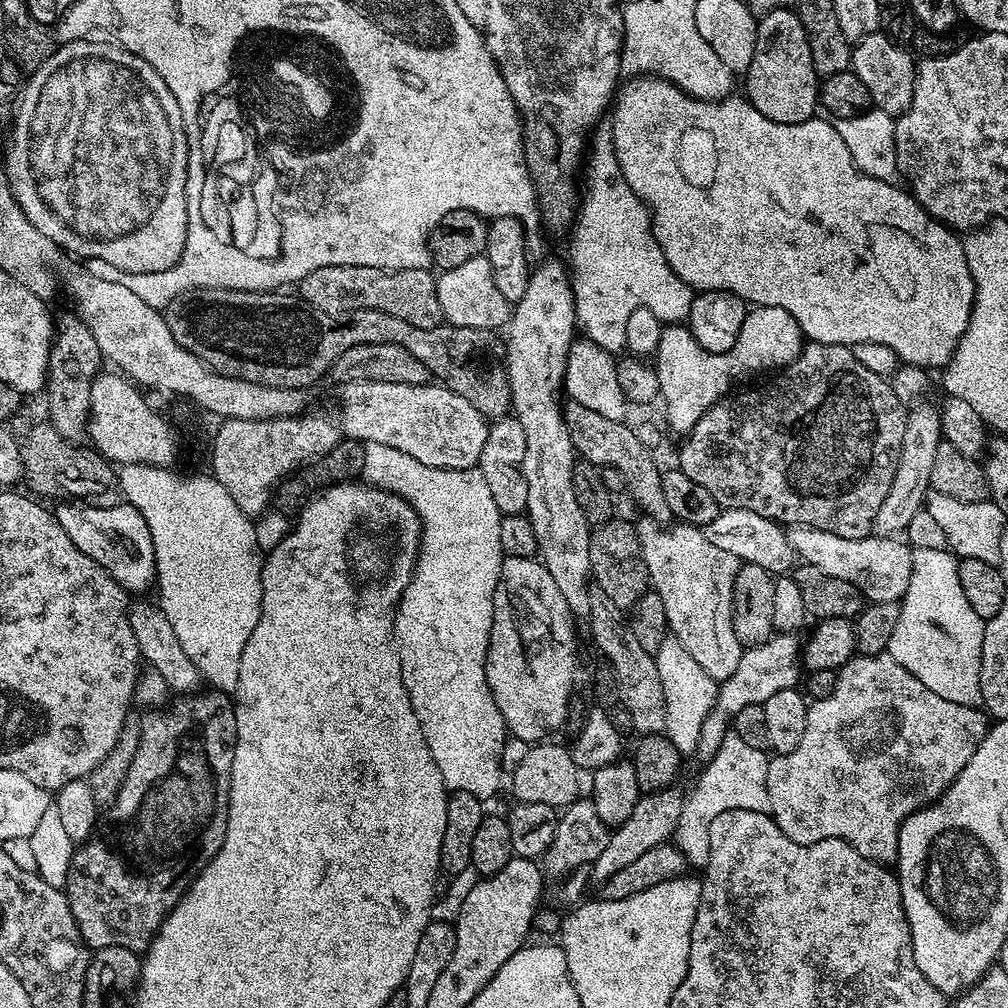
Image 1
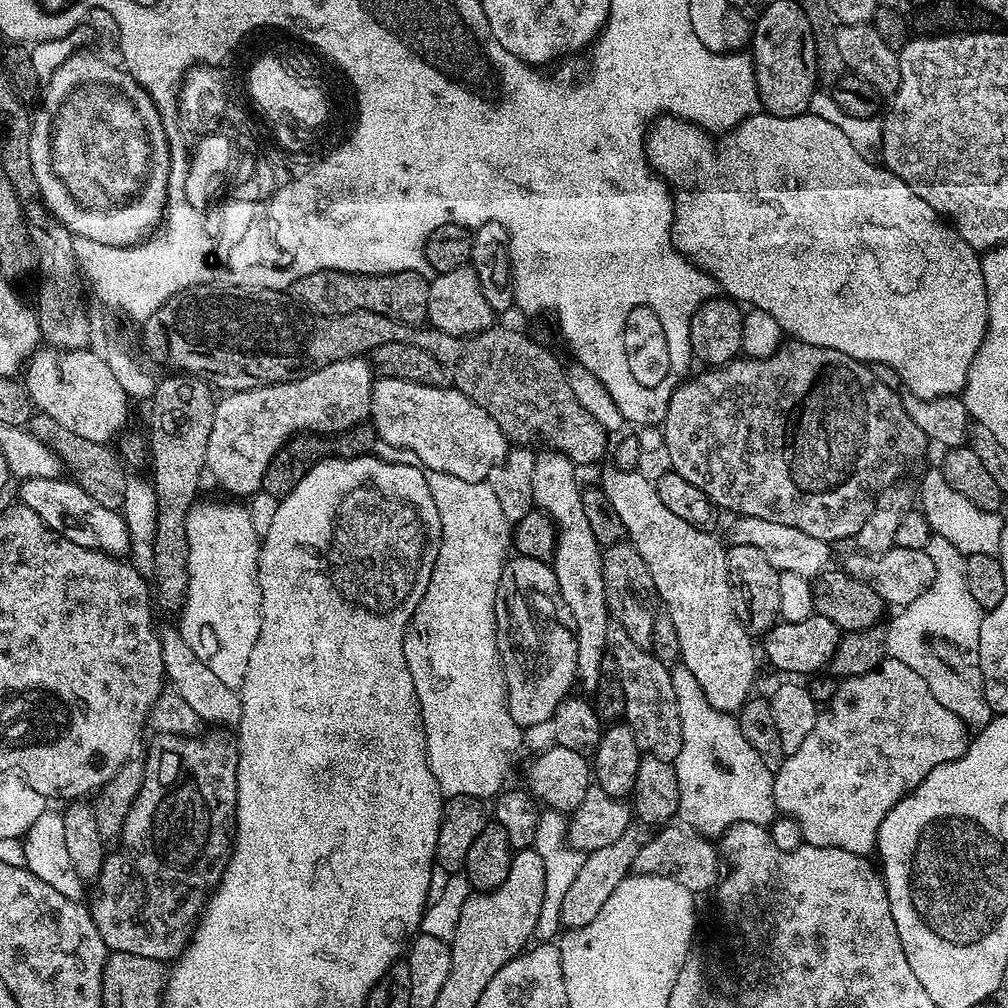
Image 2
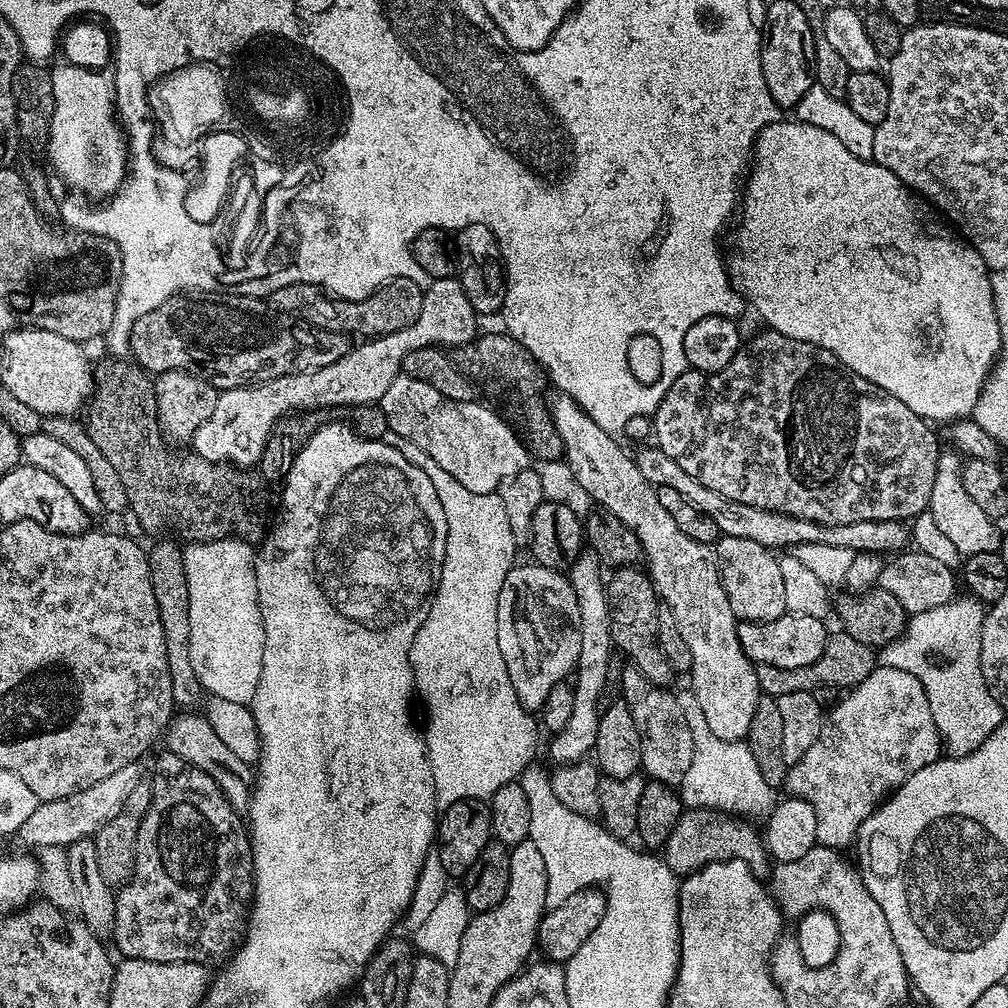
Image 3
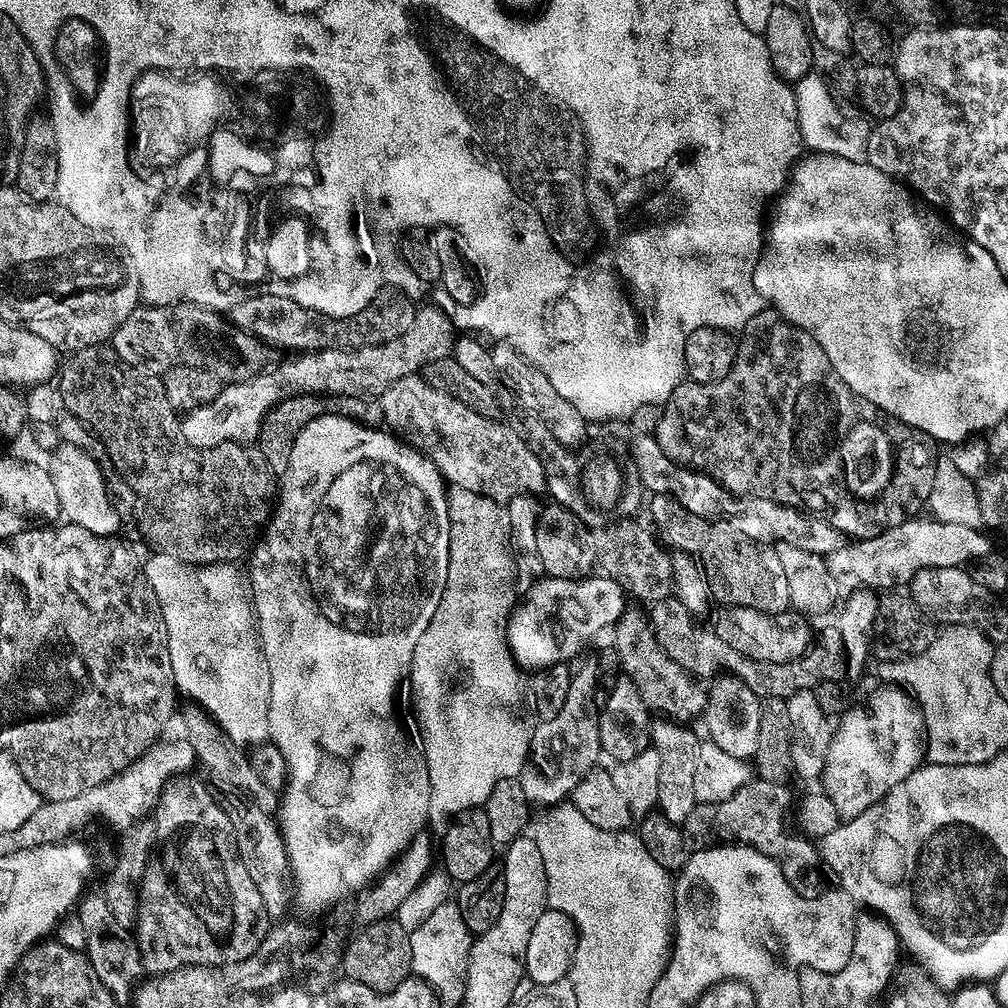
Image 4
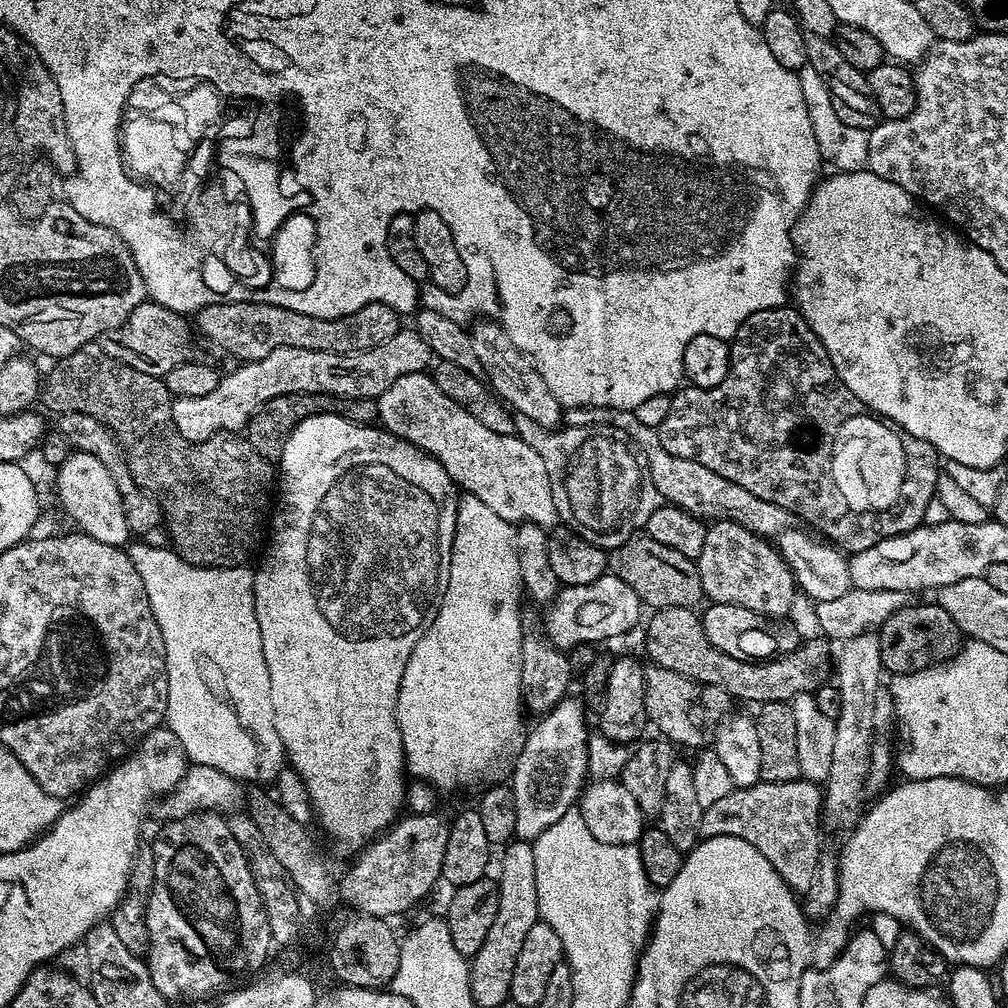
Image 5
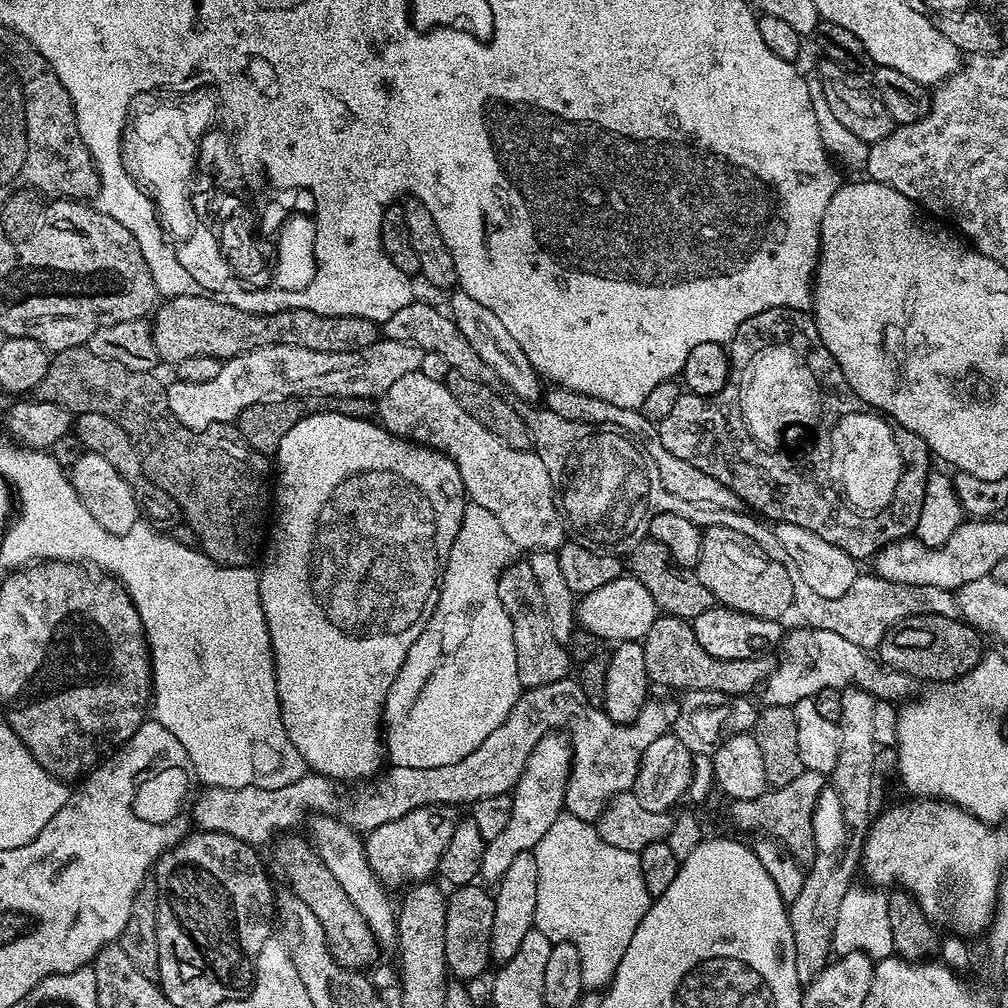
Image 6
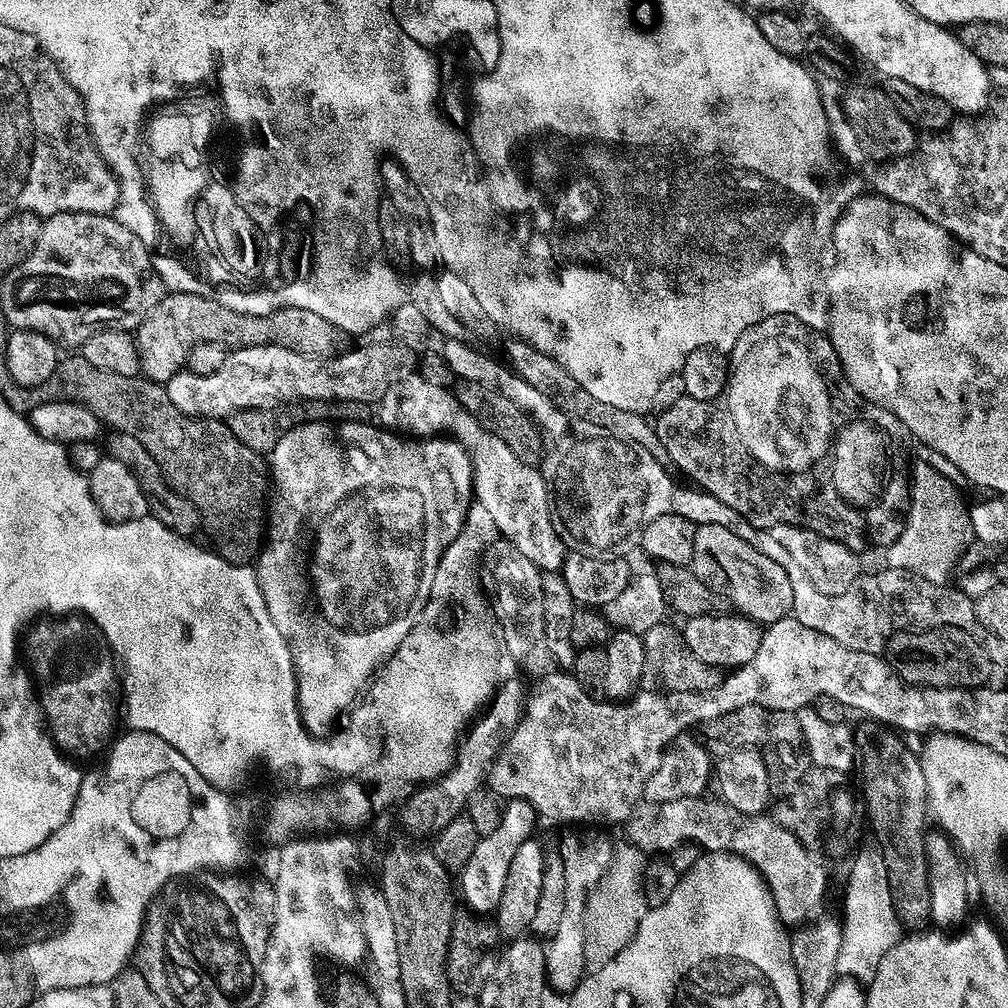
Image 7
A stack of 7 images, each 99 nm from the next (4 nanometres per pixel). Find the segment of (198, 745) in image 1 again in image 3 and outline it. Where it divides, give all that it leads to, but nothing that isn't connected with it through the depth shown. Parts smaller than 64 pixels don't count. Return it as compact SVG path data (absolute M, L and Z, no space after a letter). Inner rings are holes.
M183 762L173 763L173 768L165 770L161 776L151 777L152 801L150 810L146 810L146 818L142 818L142 826L138 830L136 843L136 865L127 884L115 893L116 909L114 910L114 926L111 943L116 943L119 954L126 960L145 960L146 962L209 962L223 961L233 951L234 945L241 939L242 925L246 920L246 905L252 899L252 845L250 837L242 823L241 813L235 812L230 802L222 794L222 790L214 780L194 766Z

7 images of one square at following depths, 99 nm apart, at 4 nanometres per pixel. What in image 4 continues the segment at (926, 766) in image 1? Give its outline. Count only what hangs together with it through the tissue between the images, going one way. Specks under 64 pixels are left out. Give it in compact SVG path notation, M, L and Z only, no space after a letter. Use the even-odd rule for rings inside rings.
M880 686L868 696L861 708L849 707L835 725L832 741L826 750L822 792L833 800L841 821L855 820L862 810L878 803L902 778L906 778L926 760L924 716L911 692L900 686Z

